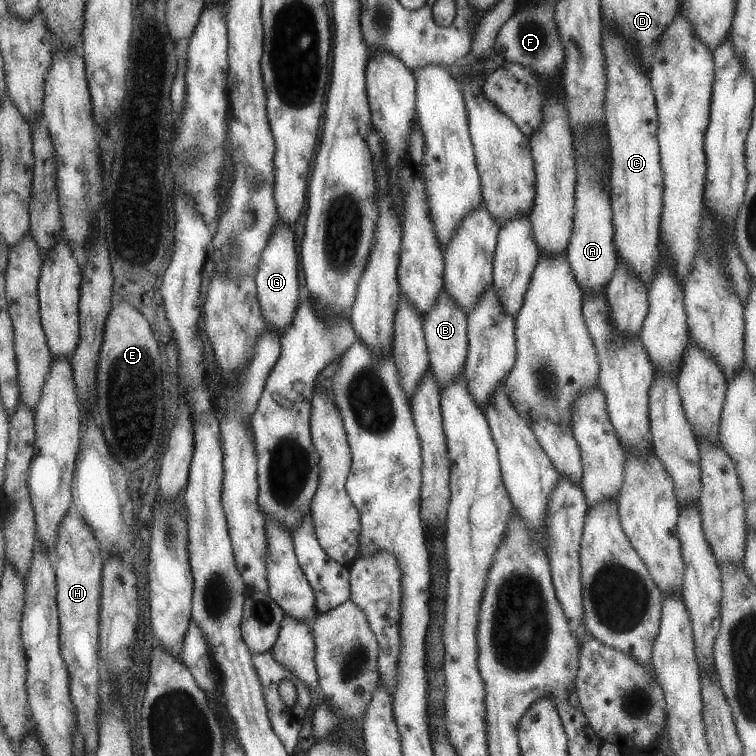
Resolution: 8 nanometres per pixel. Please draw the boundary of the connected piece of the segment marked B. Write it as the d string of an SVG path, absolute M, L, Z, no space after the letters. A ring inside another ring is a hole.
M442 290L436 303L423 315L422 329L427 347L428 368L441 390L441 387L451 384L463 372L466 357L466 316Z

